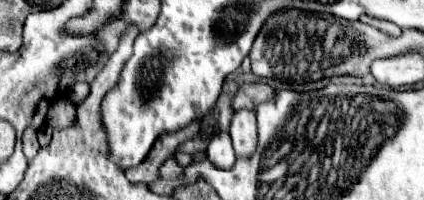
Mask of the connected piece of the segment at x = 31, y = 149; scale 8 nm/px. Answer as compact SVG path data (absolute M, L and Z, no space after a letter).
M27 127L25 129L25 137L23 137L23 153L25 153L25 157L33 159L37 155L37 149L39 149L39 143L37 143L35 129L33 127Z

